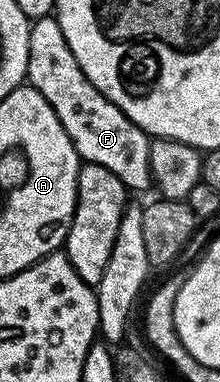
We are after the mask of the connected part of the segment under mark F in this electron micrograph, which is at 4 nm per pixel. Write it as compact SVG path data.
M55 17L37 18L29 25L26 78L35 90L48 101L50 108L54 108L54 116L58 116L62 128L66 128L74 148L84 162L102 164L102 168L110 168L110 172L114 172L114 176L118 176L118 180L122 180L122 184L128 187L129 191L144 190L147 186L153 185L148 163L149 135L145 134L142 128L138 128L138 124L131 122L106 95L98 92L98 88L94 88L94 84L90 84L90 80L82 72L78 60L74 60L74 52L70 52L70 44L66 44L66 36L62 36L62 28L56 23Z

